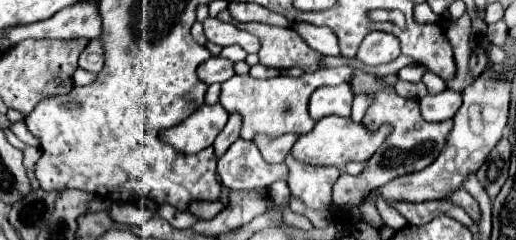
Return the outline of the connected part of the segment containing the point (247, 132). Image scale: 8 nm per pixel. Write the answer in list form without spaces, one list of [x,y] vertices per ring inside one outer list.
[[[335,67],[335,69],[319,69],[315,73],[304,73],[301,77],[279,75],[273,79],[251,79],[251,75],[233,75],[221,85],[221,99],[219,103],[227,109],[227,113],[239,113],[243,119],[241,137],[253,141],[257,133],[267,135],[285,135],[297,133],[305,135],[315,127],[307,111],[307,103],[311,93],[321,85],[339,85],[349,83],[349,67]]]

